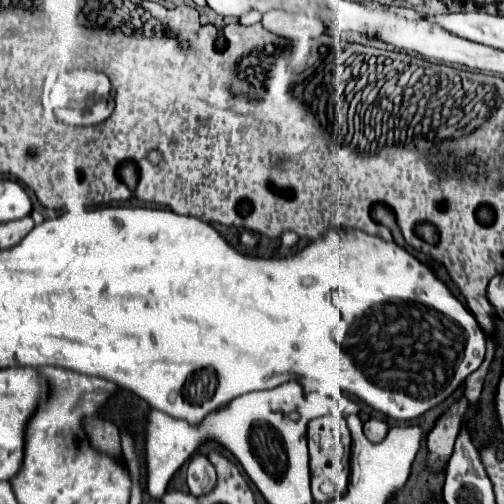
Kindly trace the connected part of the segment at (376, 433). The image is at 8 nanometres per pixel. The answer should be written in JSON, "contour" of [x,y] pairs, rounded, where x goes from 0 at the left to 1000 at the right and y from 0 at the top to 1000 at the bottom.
{"contour":[[[734,829],[726,841],[722,841],[722,861],[734,877],[754,877],[762,873],[762,865],[770,861],[770,841],[762,833],[750,833],[750,829]]]}

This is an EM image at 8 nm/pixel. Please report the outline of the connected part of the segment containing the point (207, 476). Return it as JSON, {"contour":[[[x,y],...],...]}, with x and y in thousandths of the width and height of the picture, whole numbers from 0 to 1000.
{"contour":[[[397,893],[385,897],[373,913],[369,960],[381,984],[413,980],[429,964],[429,933]]]}

